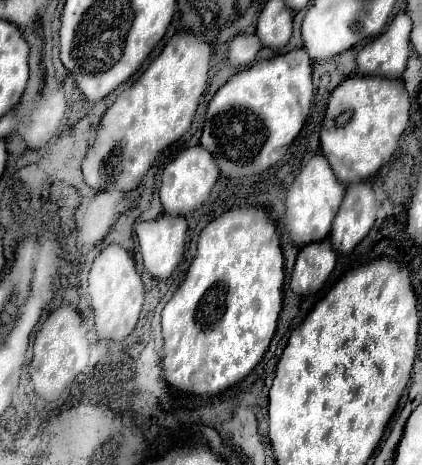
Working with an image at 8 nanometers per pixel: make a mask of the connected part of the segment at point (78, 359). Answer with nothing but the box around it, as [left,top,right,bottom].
[31,304,89,400]

